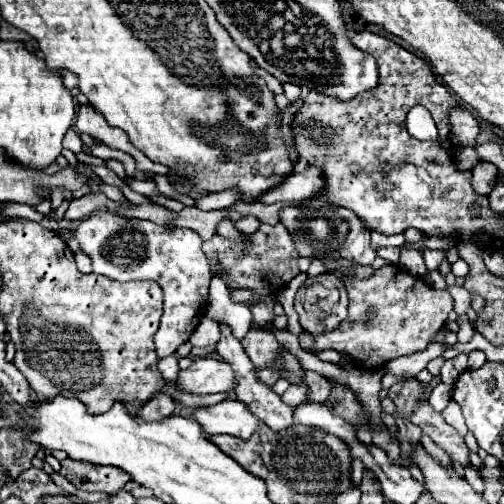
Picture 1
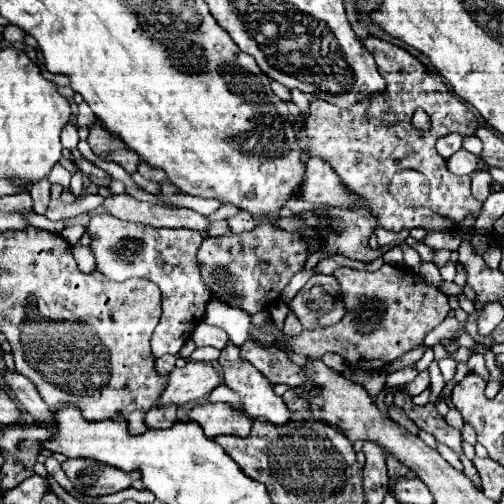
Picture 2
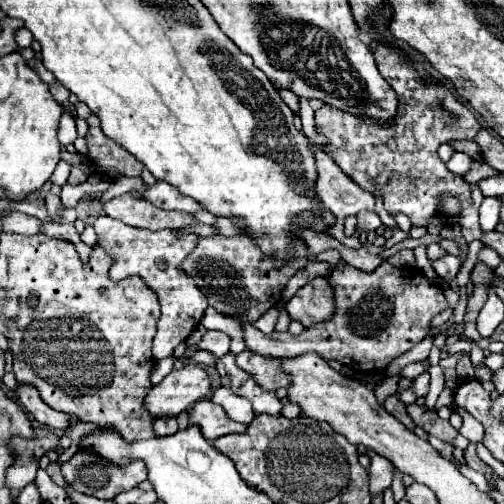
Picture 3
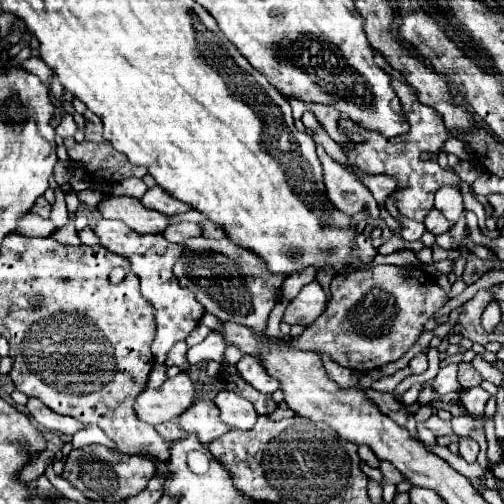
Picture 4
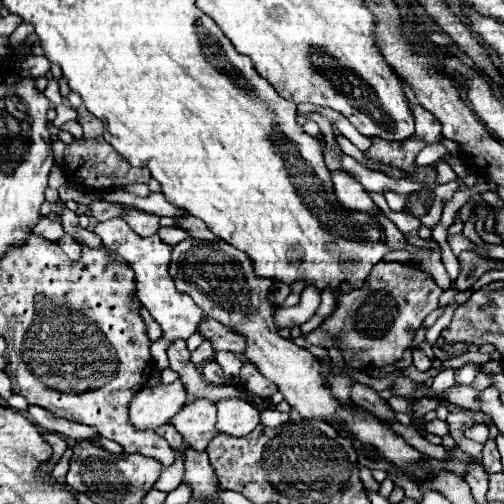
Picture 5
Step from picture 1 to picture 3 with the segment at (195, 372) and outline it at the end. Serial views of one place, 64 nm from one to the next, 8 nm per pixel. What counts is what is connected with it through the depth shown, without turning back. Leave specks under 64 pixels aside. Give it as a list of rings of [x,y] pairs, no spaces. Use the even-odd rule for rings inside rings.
[[[186,364],[182,370],[172,370],[158,386],[152,388],[144,402],[152,416],[178,416],[196,400],[202,400],[212,390],[210,376],[198,364]]]

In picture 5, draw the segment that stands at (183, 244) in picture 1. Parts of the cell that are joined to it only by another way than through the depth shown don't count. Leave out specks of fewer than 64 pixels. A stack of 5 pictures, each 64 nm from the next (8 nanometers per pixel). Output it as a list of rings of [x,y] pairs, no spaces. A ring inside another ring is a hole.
[[[108,220],[108,222],[100,222],[94,232],[102,238],[104,246],[116,254],[120,254],[136,272],[136,280],[138,280],[138,300],[142,302],[142,306],[152,314],[152,318],[160,324],[162,328],[162,336],[152,342],[150,346],[150,354],[156,362],[156,368],[164,370],[168,368],[168,358],[166,358],[166,348],[178,340],[178,338],[188,338],[196,332],[198,324],[204,318],[202,308],[188,296],[176,290],[174,286],[174,278],[168,274],[170,268],[170,260],[172,260],[172,246],[162,242],[160,236],[148,236],[142,238],[138,236],[124,220]]]

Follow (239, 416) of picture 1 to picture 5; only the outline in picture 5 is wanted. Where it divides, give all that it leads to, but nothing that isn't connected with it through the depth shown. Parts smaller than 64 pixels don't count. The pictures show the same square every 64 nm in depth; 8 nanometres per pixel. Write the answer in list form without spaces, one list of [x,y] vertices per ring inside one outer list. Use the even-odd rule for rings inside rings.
[[[192,400],[186,404],[186,408],[182,408],[176,414],[176,420],[170,420],[170,424],[174,424],[174,428],[184,436],[186,444],[198,450],[204,450],[208,446],[208,442],[218,434],[216,430],[216,404],[210,400]]]

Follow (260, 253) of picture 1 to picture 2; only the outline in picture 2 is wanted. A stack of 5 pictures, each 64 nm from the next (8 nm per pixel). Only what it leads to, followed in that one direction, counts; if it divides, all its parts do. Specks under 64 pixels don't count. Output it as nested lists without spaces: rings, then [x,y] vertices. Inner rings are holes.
[[[258,224],[252,232],[204,238],[198,256],[208,290],[220,300],[248,314],[256,314],[280,298],[290,278],[302,270],[308,252],[294,232],[286,232],[272,224]]]

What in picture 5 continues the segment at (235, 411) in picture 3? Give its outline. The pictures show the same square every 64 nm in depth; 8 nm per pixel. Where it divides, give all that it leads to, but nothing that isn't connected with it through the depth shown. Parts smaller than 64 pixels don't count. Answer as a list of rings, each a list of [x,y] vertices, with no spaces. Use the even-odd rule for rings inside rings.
[[[224,398],[218,402],[218,430],[230,436],[246,436],[260,422],[260,412],[242,398]]]

